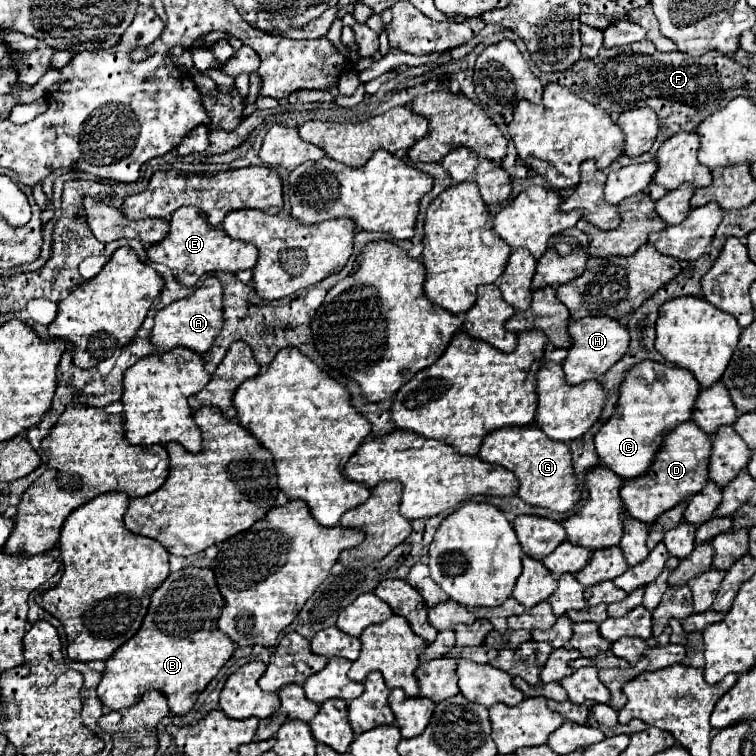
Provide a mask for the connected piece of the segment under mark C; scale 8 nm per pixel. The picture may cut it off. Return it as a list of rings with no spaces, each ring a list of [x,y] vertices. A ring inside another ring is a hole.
[[[645,360],[637,364],[623,382],[621,398],[615,406],[613,416],[595,436],[595,448],[605,468],[619,474],[623,480],[631,480],[649,472],[655,454],[661,450],[667,434],[679,424],[689,422],[695,410],[695,400],[701,388],[691,372]]]

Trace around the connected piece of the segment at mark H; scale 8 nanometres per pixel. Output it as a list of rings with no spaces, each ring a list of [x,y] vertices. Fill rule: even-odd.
[[[591,316],[591,318],[575,320],[569,324],[569,334],[573,338],[573,346],[569,348],[569,356],[563,362],[565,378],[569,384],[581,384],[591,378],[601,378],[613,364],[617,364],[625,356],[629,348],[627,324],[607,316]]]

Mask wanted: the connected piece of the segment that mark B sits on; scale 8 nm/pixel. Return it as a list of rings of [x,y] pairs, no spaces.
[[[187,566],[179,572],[173,572],[167,576],[167,580],[153,592],[149,612],[139,628],[139,632],[115,652],[107,660],[107,668],[103,672],[103,678],[97,686],[97,696],[109,710],[123,710],[131,704],[137,704],[141,696],[151,690],[159,688],[169,700],[169,708],[175,716],[185,716],[199,694],[207,688],[207,684],[217,676],[217,672],[223,668],[223,664],[233,656],[235,644],[229,640],[227,634],[223,634],[217,628],[217,620],[221,616],[221,608],[225,606],[225,600],[217,588],[213,568],[195,568]]]

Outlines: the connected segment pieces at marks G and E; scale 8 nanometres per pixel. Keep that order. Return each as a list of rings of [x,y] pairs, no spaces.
[[[535,424],[529,426],[507,426],[491,432],[479,450],[479,458],[499,466],[507,466],[519,480],[517,496],[531,506],[549,508],[555,512],[567,512],[581,500],[581,490],[573,474],[571,452],[565,442],[555,442],[543,436]]]
[[[183,206],[171,216],[171,232],[165,240],[147,248],[147,256],[153,262],[169,266],[183,286],[195,286],[203,274],[211,272],[241,272],[251,270],[257,264],[259,250],[243,240],[229,238],[221,228],[209,226],[207,216],[195,206]]]

